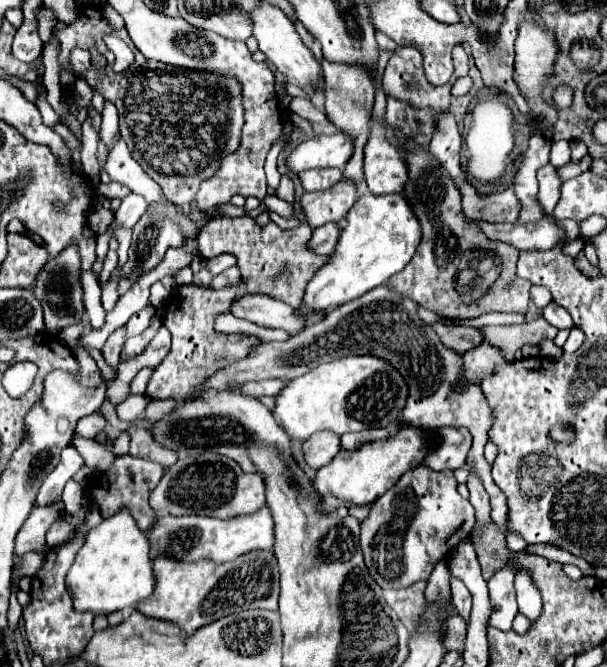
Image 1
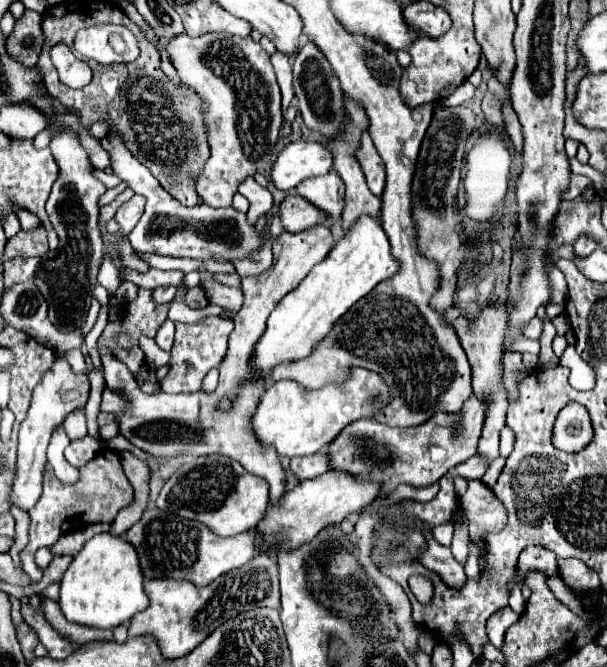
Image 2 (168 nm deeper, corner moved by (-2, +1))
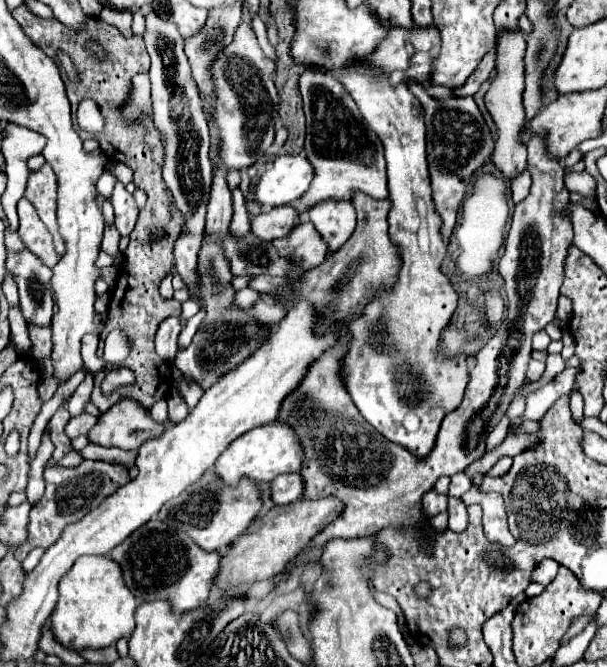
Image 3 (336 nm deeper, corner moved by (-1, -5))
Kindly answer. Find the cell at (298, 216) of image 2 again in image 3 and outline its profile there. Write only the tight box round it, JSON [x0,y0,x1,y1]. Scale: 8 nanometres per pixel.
[251,205,299,241]

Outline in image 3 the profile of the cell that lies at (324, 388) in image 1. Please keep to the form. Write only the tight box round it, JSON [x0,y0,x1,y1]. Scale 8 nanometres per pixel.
[215,421,303,485]

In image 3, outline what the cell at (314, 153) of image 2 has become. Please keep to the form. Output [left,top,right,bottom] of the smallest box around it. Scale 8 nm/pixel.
[255,153,315,207]

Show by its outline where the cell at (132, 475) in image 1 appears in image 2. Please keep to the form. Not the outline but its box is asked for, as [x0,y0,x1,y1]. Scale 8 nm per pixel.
[20,449,134,583]

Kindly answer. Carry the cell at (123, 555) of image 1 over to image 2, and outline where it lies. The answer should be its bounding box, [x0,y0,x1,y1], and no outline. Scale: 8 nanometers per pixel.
[58,533,148,629]

